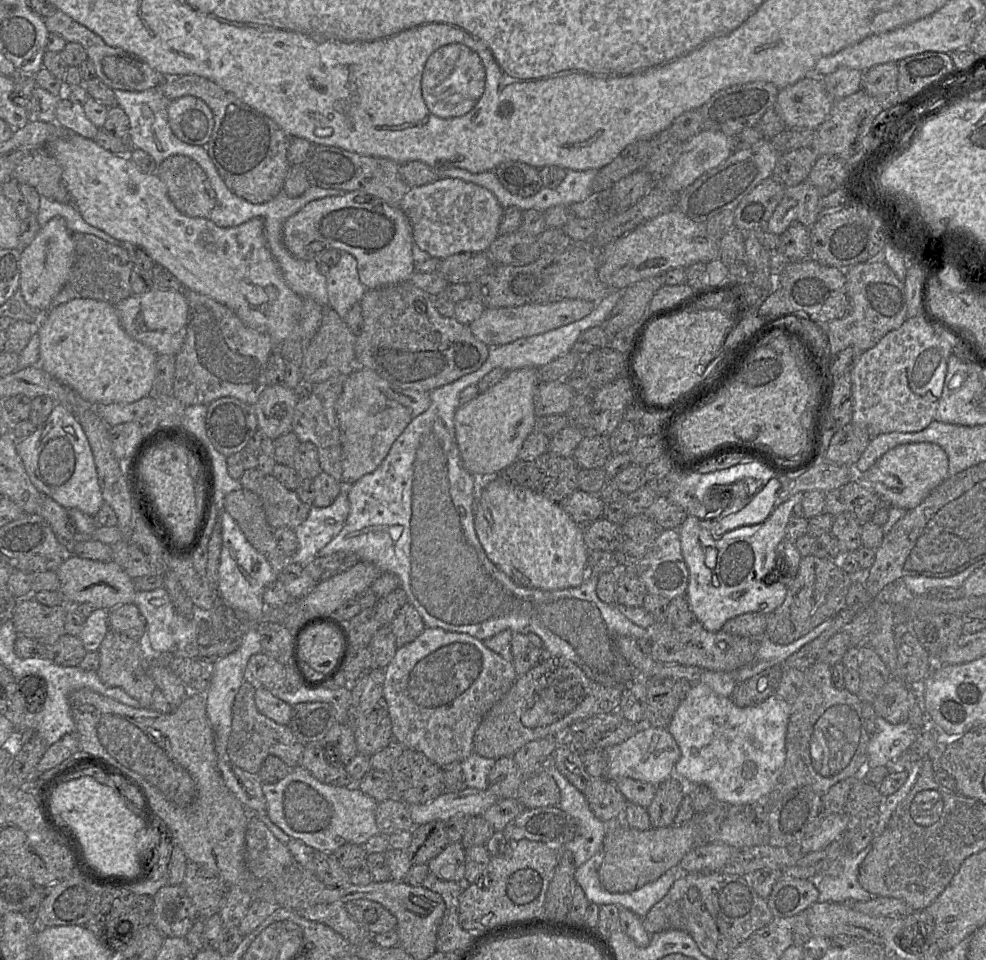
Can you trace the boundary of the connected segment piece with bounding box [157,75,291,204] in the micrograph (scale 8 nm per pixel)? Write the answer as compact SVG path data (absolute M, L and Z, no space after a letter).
M203 76L164 77L157 89L167 100L191 95L209 106L214 117L214 127L204 147L224 183L235 195L260 204L272 200L284 190L284 182L291 167L287 159L291 137L271 118Z

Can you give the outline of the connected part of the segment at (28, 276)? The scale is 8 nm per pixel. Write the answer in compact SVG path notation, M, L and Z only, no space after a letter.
M55 216L40 228L34 240L21 250L19 290L26 303L39 312L46 312L51 301L68 281L76 261L72 233L63 217Z

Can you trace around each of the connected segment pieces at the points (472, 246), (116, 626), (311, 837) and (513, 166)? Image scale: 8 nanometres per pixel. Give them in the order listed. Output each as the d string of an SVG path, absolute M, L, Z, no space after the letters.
M442 178L411 187L401 200L400 208L411 223L413 243L440 260L464 252L486 251L499 236L504 211L488 189L458 178Z
M126 603L109 610L109 629L131 638L144 640L146 620L135 603Z
M297 765L286 777L274 784L263 784L265 814L285 834L316 851L333 853L345 844L364 845L380 833L376 823L378 801L354 786L334 786L316 779Z
M520 161L503 162L493 172L503 187L514 195L532 196L543 187L538 169Z

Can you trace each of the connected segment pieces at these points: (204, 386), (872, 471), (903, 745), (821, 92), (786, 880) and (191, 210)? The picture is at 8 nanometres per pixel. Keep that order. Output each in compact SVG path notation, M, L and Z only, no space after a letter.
M183 289L188 303L186 336L182 348L175 355L174 395L185 407L204 404L221 397L234 397L254 405L261 392L268 386L265 368L268 357L276 347L271 337L246 326L238 316L225 305L198 292Z
M927 442L902 444L887 451L858 477L871 486L880 499L888 501L892 507L911 510L949 477L948 457L937 444Z
M877 717L876 728L867 748L866 768L874 768L879 765L886 765L893 759L904 753L919 737L921 731L916 730L908 722L892 724L882 717Z
M807 76L778 92L775 106L787 128L807 128L815 130L830 113L834 98L828 93L824 76Z
M781 876L767 898L774 917L797 915L817 901L819 891L808 879Z
M172 155L158 165L156 174L166 185L168 196L178 211L189 217L208 217L216 195L196 161L188 156Z

